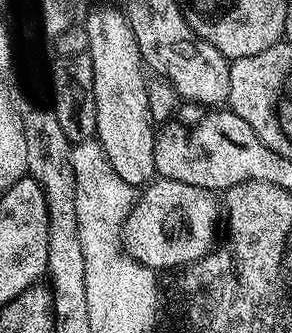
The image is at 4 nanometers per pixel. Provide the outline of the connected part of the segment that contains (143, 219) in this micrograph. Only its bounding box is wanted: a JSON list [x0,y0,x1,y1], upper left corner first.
[122,177,222,268]

